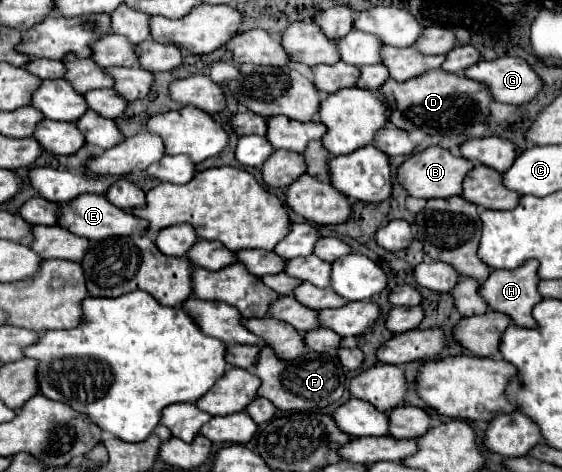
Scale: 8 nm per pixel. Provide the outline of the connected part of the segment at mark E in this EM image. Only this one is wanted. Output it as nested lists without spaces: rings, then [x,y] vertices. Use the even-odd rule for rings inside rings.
[[[77,196],[71,204],[59,204],[59,226],[69,228],[69,232],[89,238],[89,240],[105,240],[111,236],[131,236],[135,232],[145,234],[149,230],[147,220],[137,218],[125,210],[113,206],[105,196]]]

